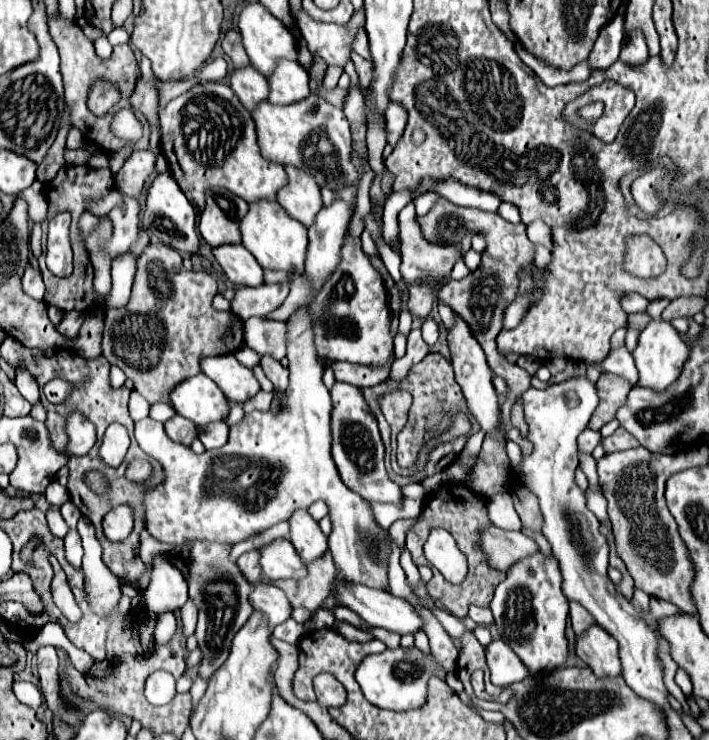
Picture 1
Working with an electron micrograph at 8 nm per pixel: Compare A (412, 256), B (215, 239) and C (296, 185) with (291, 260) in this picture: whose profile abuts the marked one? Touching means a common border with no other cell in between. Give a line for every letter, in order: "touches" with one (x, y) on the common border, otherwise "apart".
A: apart
B: touches (240, 223)
C: touches (289, 216)

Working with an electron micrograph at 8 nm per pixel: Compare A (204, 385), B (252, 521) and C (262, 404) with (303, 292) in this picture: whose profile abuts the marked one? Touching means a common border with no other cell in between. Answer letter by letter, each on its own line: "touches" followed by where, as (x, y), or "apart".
A: apart
B: touches (294, 311)
C: apart

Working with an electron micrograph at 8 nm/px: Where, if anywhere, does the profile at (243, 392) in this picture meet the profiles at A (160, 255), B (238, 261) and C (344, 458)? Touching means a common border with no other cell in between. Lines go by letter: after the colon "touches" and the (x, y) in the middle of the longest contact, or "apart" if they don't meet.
A: touches (213, 356)
B: apart
C: apart

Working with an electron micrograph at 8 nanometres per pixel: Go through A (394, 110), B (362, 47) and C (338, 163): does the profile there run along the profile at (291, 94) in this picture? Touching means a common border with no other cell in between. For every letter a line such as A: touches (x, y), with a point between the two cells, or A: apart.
A: apart
B: apart
C: touches (289, 104)

